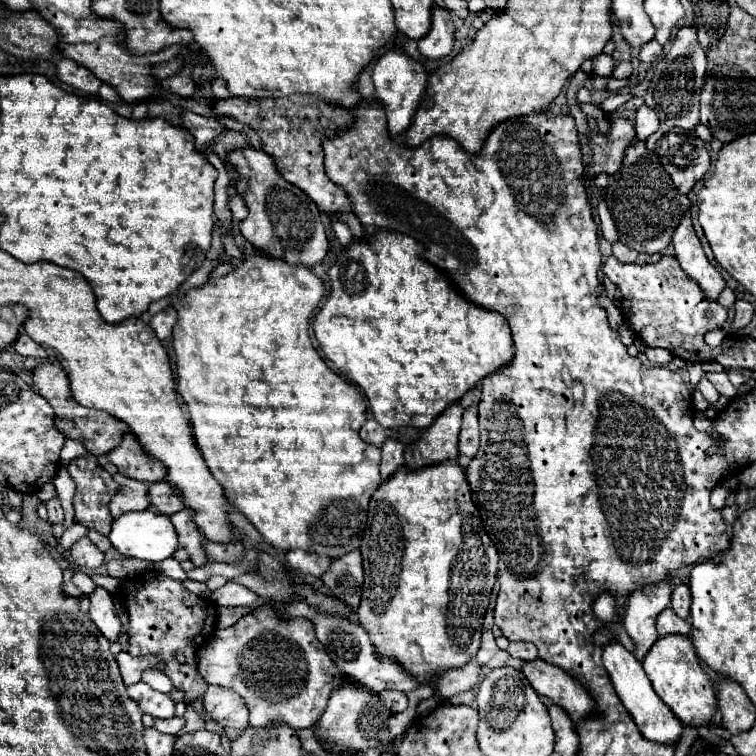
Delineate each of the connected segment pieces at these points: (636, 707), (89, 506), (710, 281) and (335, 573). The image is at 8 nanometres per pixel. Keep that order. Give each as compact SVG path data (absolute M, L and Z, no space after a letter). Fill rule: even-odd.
M610 641L604 651L602 651L602 661L604 667L612 679L612 685L616 689L616 695L620 697L622 705L628 709L628 713L632 715L634 723L638 725L640 733L650 739L650 741L660 741L660 743L676 743L678 737L682 735L682 723L678 721L678 717L662 703L662 699L658 699L656 691L652 689L652 683L648 679L648 675L644 673L642 661L636 659L636 655L628 649L624 649L618 641Z
M86 455L86 457L78 457L74 461L68 463L68 473L76 483L76 495L74 495L74 521L88 527L88 531L98 531L100 535L108 535L112 529L112 515L108 511L108 503L110 499L120 491L118 483L112 479L112 475L108 471L104 471L98 465L98 459L94 455Z
M690 213L684 215L678 229L674 231L672 245L676 249L676 259L680 259L680 267L702 287L706 299L716 301L722 289L726 287L726 281L718 273L718 269L708 261L702 243L692 227Z
M350 551L340 559L334 559L328 573L322 575L324 585L332 591L336 599L342 599L350 607L360 605L362 585L364 585L364 569L360 551Z

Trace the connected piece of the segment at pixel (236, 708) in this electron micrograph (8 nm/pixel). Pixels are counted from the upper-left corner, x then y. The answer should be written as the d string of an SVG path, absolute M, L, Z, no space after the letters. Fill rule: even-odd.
M208 687L204 693L204 709L212 711L212 715L224 725L232 729L248 727L248 709L228 687Z

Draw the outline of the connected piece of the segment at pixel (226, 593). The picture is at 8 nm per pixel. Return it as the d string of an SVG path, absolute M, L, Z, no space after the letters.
M228 581L224 587L212 591L210 599L216 605L254 605L260 601L260 597L254 591L234 581Z

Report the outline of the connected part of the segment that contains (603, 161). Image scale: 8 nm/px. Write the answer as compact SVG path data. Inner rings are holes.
M612 113L610 115L610 133L608 135L594 135L592 141L592 165L590 173L608 173L614 175L618 167L622 165L624 149L630 145L630 141L636 137L634 127L628 119Z

